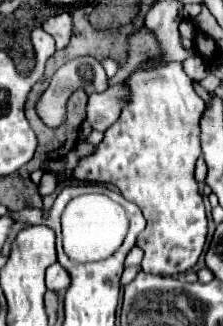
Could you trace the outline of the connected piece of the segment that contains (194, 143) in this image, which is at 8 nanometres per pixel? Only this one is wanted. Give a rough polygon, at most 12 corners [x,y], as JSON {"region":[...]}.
{"region":[[181,62],[137,70],[75,178],[147,220],[143,270],[177,276],[207,240],[205,102]]}

